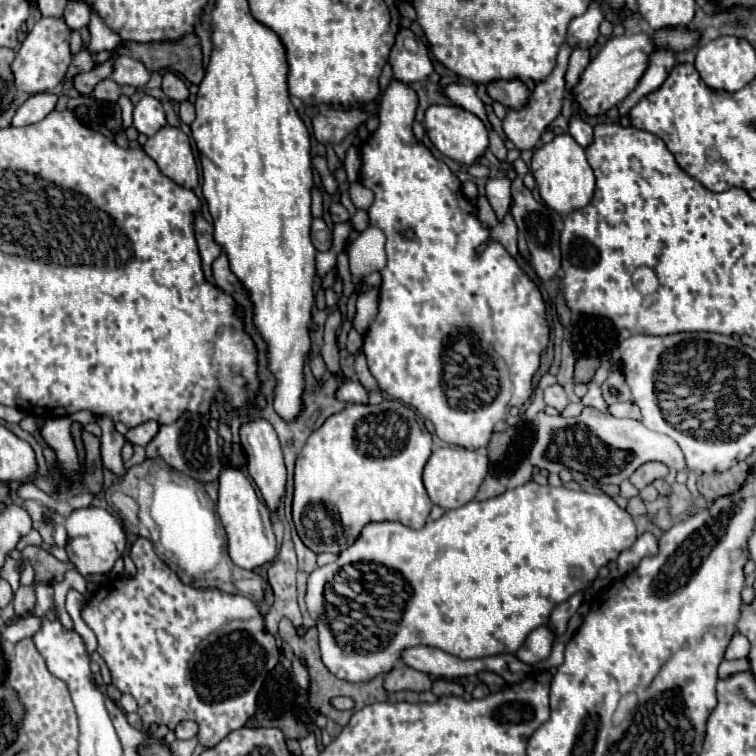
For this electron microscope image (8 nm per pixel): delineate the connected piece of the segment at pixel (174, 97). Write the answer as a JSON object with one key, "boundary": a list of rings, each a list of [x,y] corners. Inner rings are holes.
{"boundary":[[[167,71],[163,75],[163,93],[171,99],[171,101],[185,101],[189,97],[189,89],[187,85],[171,71]]]}

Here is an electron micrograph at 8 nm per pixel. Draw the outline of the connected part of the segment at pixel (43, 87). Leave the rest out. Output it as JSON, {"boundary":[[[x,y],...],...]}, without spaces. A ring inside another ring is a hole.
{"boundary":[[[43,17],[35,23],[35,27],[27,33],[25,41],[21,43],[13,63],[13,79],[17,91],[35,95],[35,93],[45,93],[55,89],[63,79],[65,73],[71,65],[71,53],[69,53],[69,27],[65,25],[63,19],[55,17]]]}

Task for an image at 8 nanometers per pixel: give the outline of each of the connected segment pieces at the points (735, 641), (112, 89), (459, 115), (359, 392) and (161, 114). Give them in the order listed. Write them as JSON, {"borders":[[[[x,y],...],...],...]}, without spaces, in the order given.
{"borders":[[[[735,633],[731,643],[729,643],[729,647],[727,647],[725,657],[731,661],[731,659],[743,659],[747,655],[749,655],[749,641],[747,641],[747,637],[741,635],[741,633]]],[[[107,79],[107,81],[103,81],[101,85],[97,85],[95,87],[95,91],[93,91],[93,95],[95,95],[95,99],[109,99],[109,101],[117,101],[121,95],[131,96],[136,92],[136,88],[132,86],[124,86],[117,85],[113,79]]],[[[433,105],[433,107],[429,107],[425,111],[423,125],[425,125],[429,139],[433,141],[433,145],[443,155],[447,155],[453,161],[465,163],[465,165],[475,163],[485,153],[485,149],[489,145],[489,133],[487,133],[483,121],[477,115],[473,115],[461,107],[455,107],[455,105]]],[[[343,379],[343,383],[335,391],[335,399],[347,401],[347,403],[367,403],[367,391],[359,381]]],[[[145,95],[133,109],[133,127],[151,137],[155,135],[163,125],[165,125],[165,111],[159,103],[159,99],[151,97],[151,95]]]]}

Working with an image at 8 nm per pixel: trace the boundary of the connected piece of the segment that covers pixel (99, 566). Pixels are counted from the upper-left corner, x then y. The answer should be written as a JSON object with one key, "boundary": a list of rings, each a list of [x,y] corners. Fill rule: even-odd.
{"boundary":[[[85,507],[85,509],[75,509],[67,521],[65,521],[67,533],[69,533],[69,543],[67,543],[67,553],[71,563],[77,567],[77,571],[85,575],[93,573],[109,573],[115,565],[115,561],[123,555],[127,547],[127,537],[123,531],[123,525],[103,507]]]}

